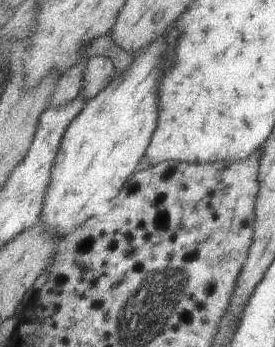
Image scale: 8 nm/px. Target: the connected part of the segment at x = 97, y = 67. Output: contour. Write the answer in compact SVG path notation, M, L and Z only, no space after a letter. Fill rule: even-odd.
M93 55L89 58L84 68L83 88L80 92L85 103L103 92L114 81L116 74L114 64L109 58L101 55Z

